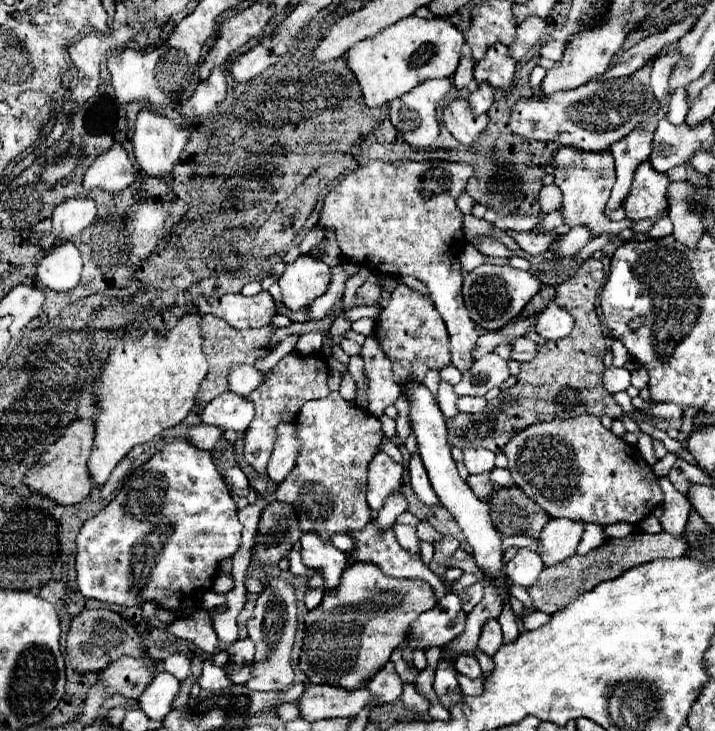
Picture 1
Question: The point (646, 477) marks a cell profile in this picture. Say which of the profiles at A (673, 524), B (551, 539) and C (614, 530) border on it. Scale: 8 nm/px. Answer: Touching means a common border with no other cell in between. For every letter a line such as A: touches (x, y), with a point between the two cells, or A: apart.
A: touches (662, 490)
B: touches (569, 518)
C: touches (621, 521)

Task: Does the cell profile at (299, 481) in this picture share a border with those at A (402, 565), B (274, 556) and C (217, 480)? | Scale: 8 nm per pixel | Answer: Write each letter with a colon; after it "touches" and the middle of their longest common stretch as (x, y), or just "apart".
A: touches (360, 529)
B: touches (295, 512)
C: apart

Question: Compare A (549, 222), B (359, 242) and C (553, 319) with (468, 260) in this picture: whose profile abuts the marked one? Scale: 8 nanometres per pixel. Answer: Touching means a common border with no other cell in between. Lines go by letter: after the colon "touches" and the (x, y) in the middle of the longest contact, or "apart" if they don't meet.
A: apart
B: touches (461, 247)
C: apart

